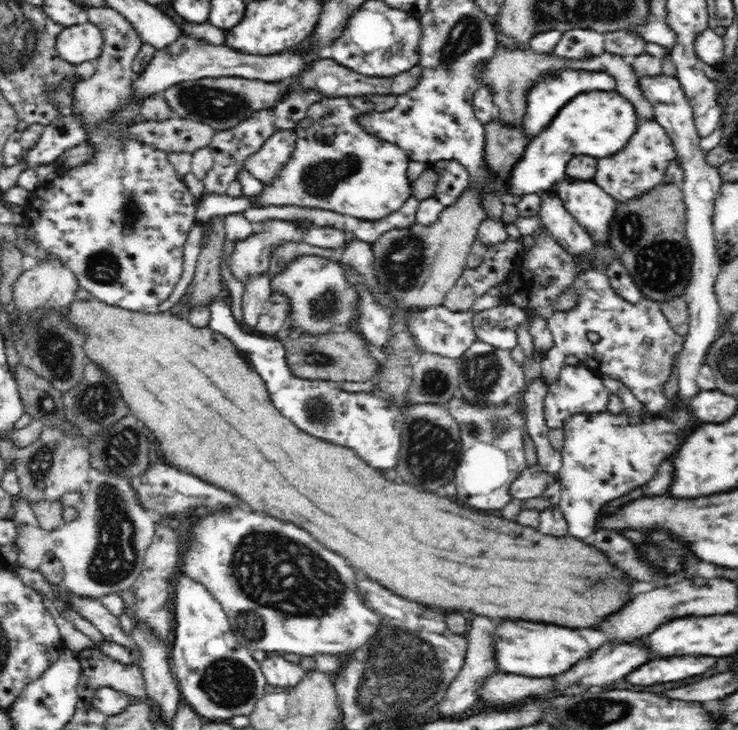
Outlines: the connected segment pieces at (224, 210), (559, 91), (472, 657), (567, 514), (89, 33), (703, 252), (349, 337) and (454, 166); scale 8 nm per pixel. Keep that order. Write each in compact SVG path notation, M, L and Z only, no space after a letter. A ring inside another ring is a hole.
M322 97L313 102L302 120L299 120L295 131L295 149L286 165L275 175L272 182L264 183L262 192L256 196L256 201L242 195L240 198L228 195L206 195L199 204L195 218L206 222L216 217L225 217L228 214L244 213L249 208L268 208L270 206L297 206L304 209L320 209L334 211L340 215L358 218L361 221L379 221L388 214L400 210L412 188L408 183L407 166L411 161L408 154L398 145L378 138L360 125L360 116L377 112L376 103L366 97Z
M566 67L562 72L558 72L554 78L548 74L546 78L542 78L540 82L536 82L536 86L532 86L532 90L528 90L528 96L525 97L525 104L528 110L525 111L523 118L524 133L528 133L528 140L536 136L542 129L547 128L550 120L556 116L556 112L570 100L574 98L576 94L580 92L588 92L588 90L614 90L615 79L608 78L608 74L602 74L602 72L594 72L590 74L590 71L572 70L570 67Z
M469 616L470 632L468 632L468 650L463 668L458 672L456 679L448 686L448 696L446 700L440 704L440 708L436 712L440 714L460 714L464 710L468 710L474 702L477 695L480 695L482 683L486 682L490 676L497 674L499 671L496 666L496 658L492 658L494 650L496 650L496 638L492 638L492 634L496 634L496 624L490 618L482 618L482 616Z
M682 406L682 410L672 412L672 416L654 416L650 424L642 424L634 415L614 416L609 411L601 411L592 414L573 414L566 418L563 424L564 431L564 447L561 448L563 464L558 472L559 483L561 484L561 501L559 507L562 509L564 518L570 526L569 534L574 534L576 538L588 538L594 530L594 522L592 516L598 514L598 510L614 500L620 498L624 494L628 494L632 488L639 488L640 485L646 486L648 480L652 480L654 472L658 472L658 468L667 458L672 457L678 444L681 444L678 438L666 438L666 434L662 432L676 432L682 430L684 426L688 426L690 420L690 412Z
M84 19L65 27L56 40L58 56L72 65L94 63L103 49L103 34L99 27Z
M658 75L654 77L640 77L638 80L644 96L653 106L654 118L663 126L672 139L673 148L676 149L676 159L684 167L683 201L685 202L686 244L692 252L693 260L690 265L689 279L686 283L682 297L687 302L689 310L689 331L685 334L684 348L679 354L676 371L679 380L679 393L677 396L688 398L686 405L690 407L690 398L701 391L697 383L699 368L705 363L705 356L712 343L721 335L720 303L714 293L714 284L720 274L719 252L716 248L716 238L713 234L712 218L714 216L714 201L718 197L722 183L717 166L712 166L699 149L701 137L696 130L693 119L693 108L686 98L680 81L673 76Z
M348 329L339 333L316 333L315 336L297 334L294 337L292 334L287 334L283 340L283 345L286 347L287 366L298 378L327 379L337 383L366 382L378 374L378 364L374 364L374 360L370 358L366 350L366 341L360 340L356 333Z
M454 158L435 162L432 167L438 175L434 197L445 206L454 204L470 184L468 169Z

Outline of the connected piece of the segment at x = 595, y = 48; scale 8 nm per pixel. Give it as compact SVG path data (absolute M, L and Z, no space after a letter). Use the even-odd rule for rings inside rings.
M576 28L567 30L552 50L552 55L564 60L578 60L582 56L596 56L605 52L605 33L597 30Z

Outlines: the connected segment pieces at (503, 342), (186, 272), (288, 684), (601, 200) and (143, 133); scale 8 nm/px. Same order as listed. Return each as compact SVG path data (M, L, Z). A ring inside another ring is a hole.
M498 304L474 318L474 331L480 341L511 351L518 346L518 330L528 331L529 312L510 304Z
M195 225L190 232L188 232L187 240L183 248L183 262L182 272L176 286L172 289L166 300L162 301L151 312L158 310L158 313L165 313L179 301L180 297L185 295L193 276L195 275L195 267L198 262L198 256L202 250L202 228Z
M278 655L260 663L267 684L274 687L294 688L304 678L304 670L298 663L290 663Z
M565 177L553 187L566 210L590 233L593 241L608 241L618 202L594 180Z
M178 117L164 122L138 120L126 127L127 138L148 143L167 153L191 153L201 146L208 145L214 133L213 128L205 124L191 120L182 121Z

